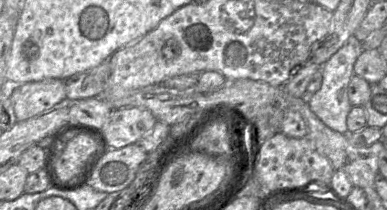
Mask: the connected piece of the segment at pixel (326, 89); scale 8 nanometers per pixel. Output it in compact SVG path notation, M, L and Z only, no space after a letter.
M348 41L322 66L320 89L307 97L311 111L329 128L342 134L348 133L347 116L353 107L348 98L348 86L354 75L354 64L362 51L361 44Z

